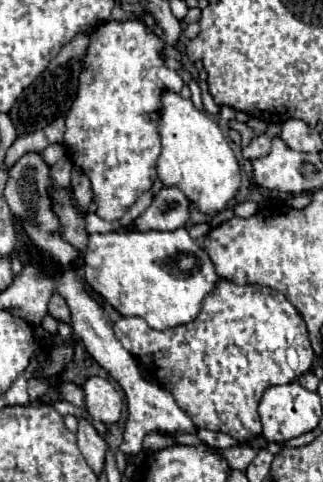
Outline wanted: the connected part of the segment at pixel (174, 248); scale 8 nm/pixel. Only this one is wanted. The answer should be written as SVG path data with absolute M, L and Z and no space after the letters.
M177 228L173 232L119 230L111 234L91 234L83 256L83 270L85 282L93 288L93 292L101 294L121 316L139 316L155 330L191 322L201 310L201 300L215 288L219 280L211 258L191 240L185 228Z

